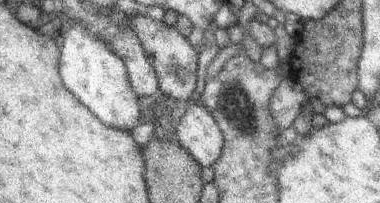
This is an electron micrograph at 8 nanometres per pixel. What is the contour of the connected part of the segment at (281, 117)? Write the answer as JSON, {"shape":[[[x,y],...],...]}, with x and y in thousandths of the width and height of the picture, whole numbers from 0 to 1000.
{"shape":[[[763,379],[721,443],[708,507],[711,557],[737,640],[771,626],[789,542],[813,498],[797,424]]]}

